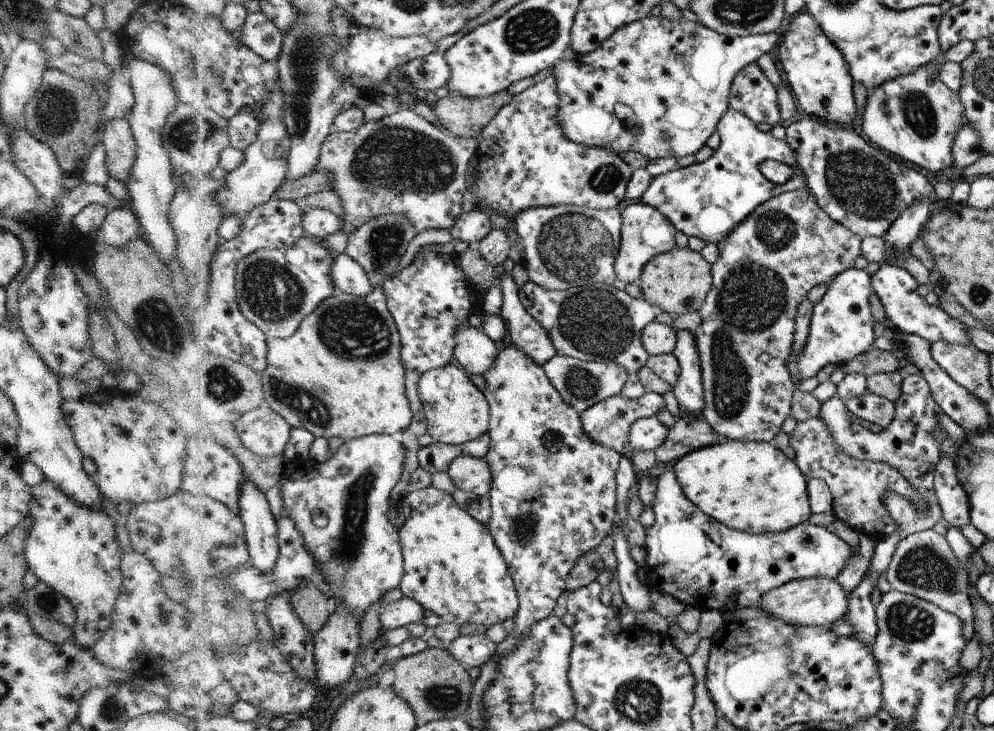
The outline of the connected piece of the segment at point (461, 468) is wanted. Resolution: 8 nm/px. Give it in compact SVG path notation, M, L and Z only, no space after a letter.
M458 457L450 464L447 470L455 486L478 496L486 496L491 492L491 482L494 475L490 464L482 457Z

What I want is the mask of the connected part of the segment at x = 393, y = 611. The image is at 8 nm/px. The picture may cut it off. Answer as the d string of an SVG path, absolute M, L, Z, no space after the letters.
M404 597L387 605L380 620L386 629L399 629L414 623L423 623L426 608L416 599Z

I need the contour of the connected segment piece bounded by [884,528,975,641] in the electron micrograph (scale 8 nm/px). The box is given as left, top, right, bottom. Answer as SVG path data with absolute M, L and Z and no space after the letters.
M932 528L902 537L897 542L895 554L892 555L884 576L892 590L917 596L959 615L964 619L964 630L968 630L968 641L971 640L975 630L972 615L974 610L971 609L968 594L968 573L964 563L955 557L945 535L936 533Z

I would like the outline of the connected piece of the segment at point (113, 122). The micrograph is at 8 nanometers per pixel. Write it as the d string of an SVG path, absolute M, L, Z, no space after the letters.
M129 117L107 120L101 142L106 150L106 168L110 177L127 182L137 155Z

